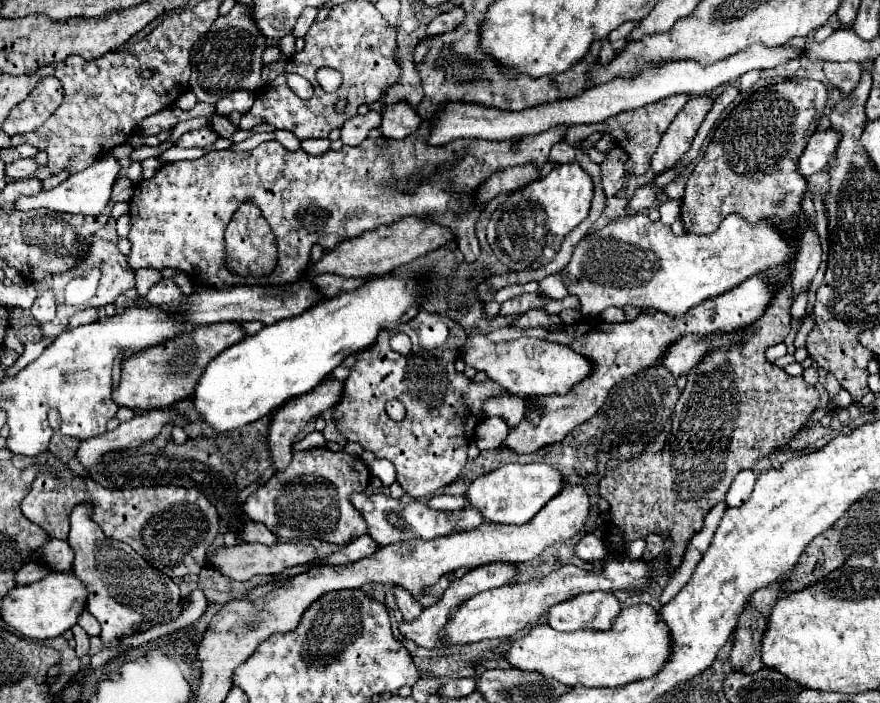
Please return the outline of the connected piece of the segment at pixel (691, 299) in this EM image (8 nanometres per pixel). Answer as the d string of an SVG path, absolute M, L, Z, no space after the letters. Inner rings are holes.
M804 212L798 214L800 224L792 234L784 232L780 226L776 226L770 220L758 220L758 222L746 222L742 214L730 214L724 218L720 228L708 236L698 236L698 234L682 234L674 236L672 230L658 222L648 220L646 214L634 214L626 216L622 220L610 222L602 230L590 230L574 248L572 260L568 262L568 278L566 286L570 294L576 294L582 302L582 314L586 316L598 316L602 310L616 306L636 306L636 308L654 308L662 310L666 314L682 316L686 310L692 306L702 304L708 298L714 298L718 294L724 294L744 280L762 274L764 270L776 268L776 266L786 266L796 260L796 254L800 250L804 230L806 230L806 220Z

